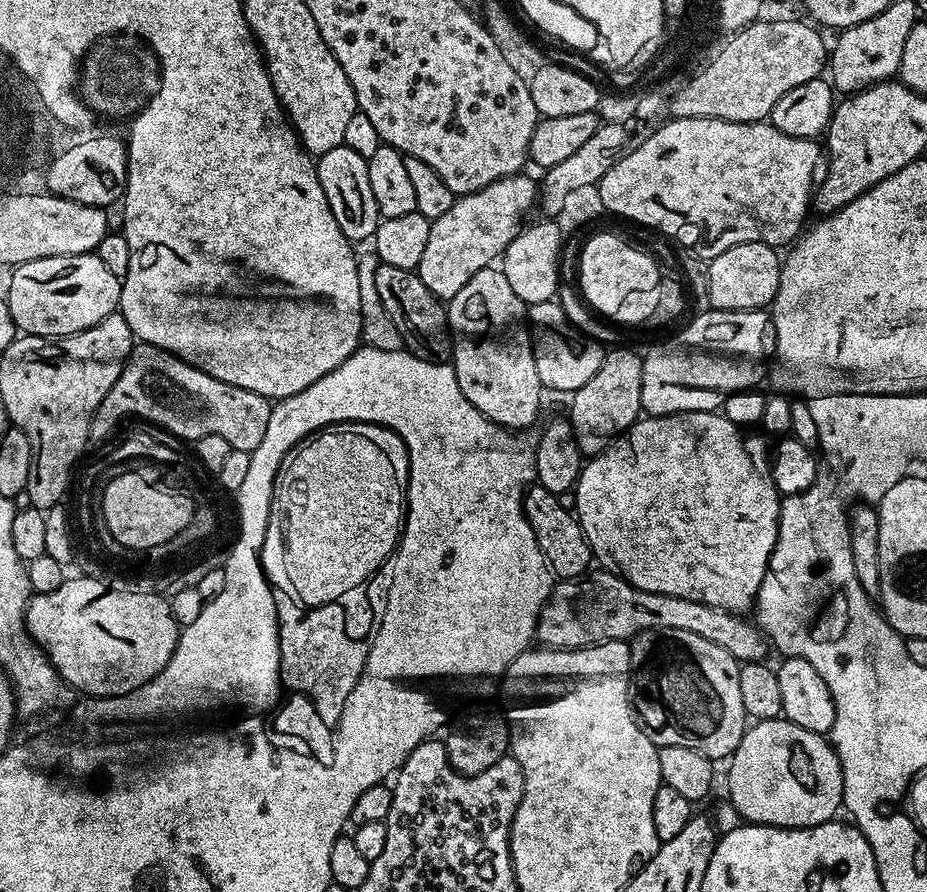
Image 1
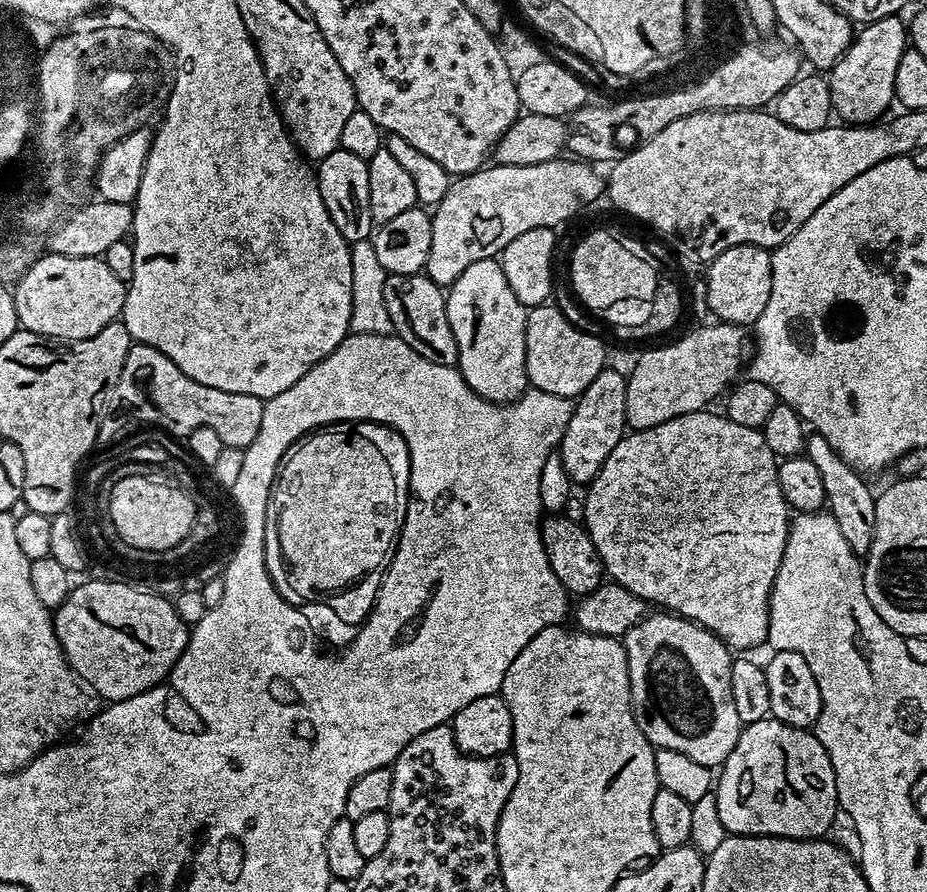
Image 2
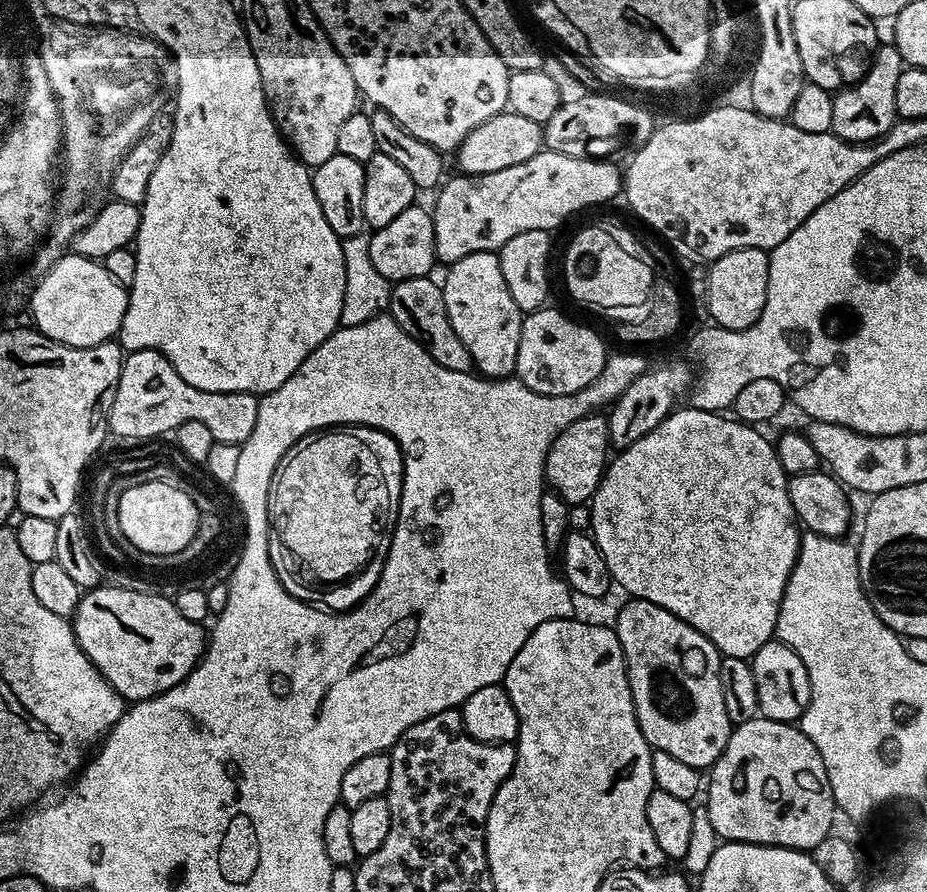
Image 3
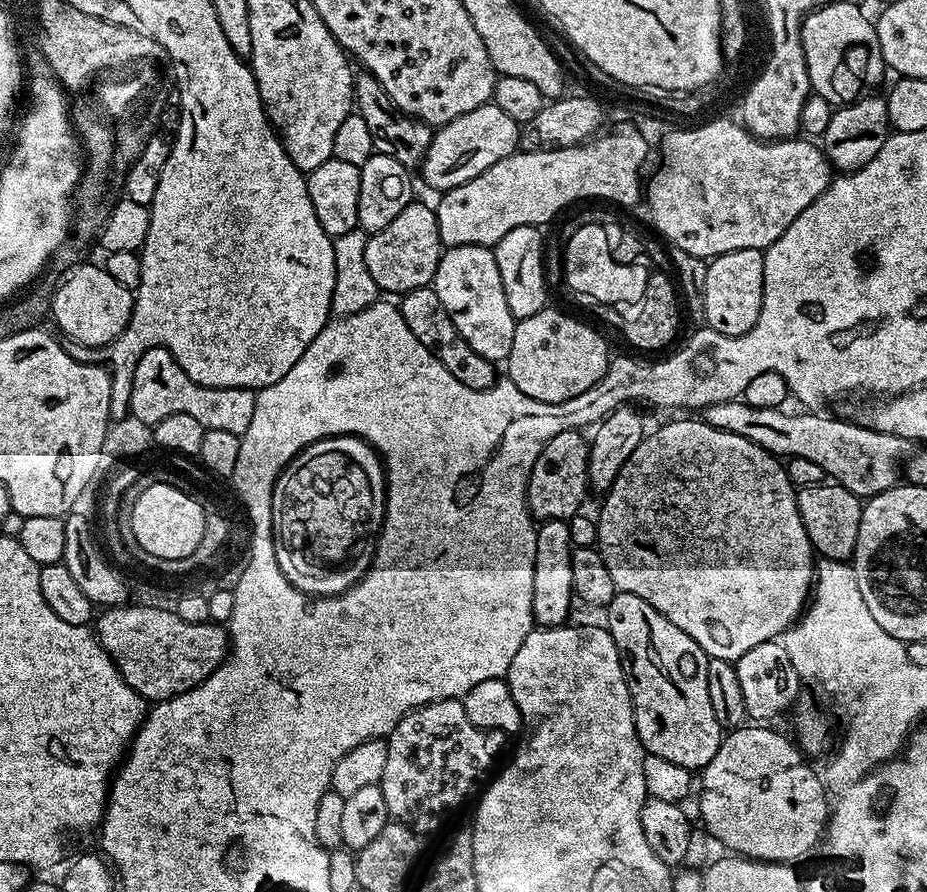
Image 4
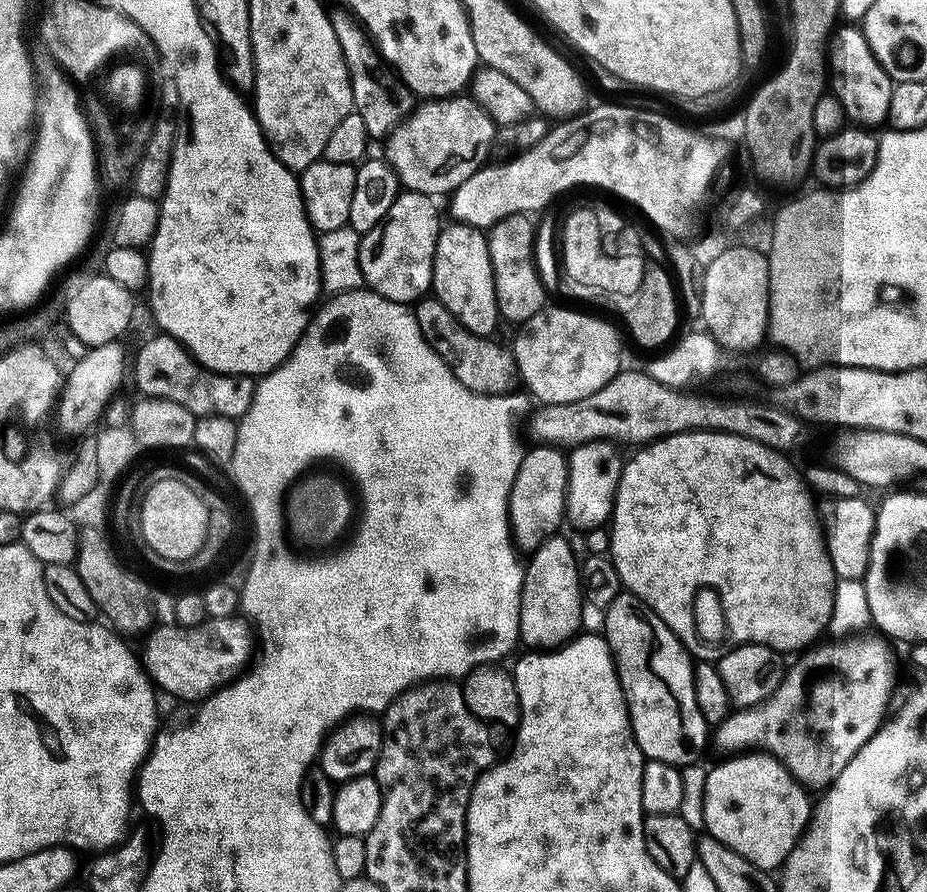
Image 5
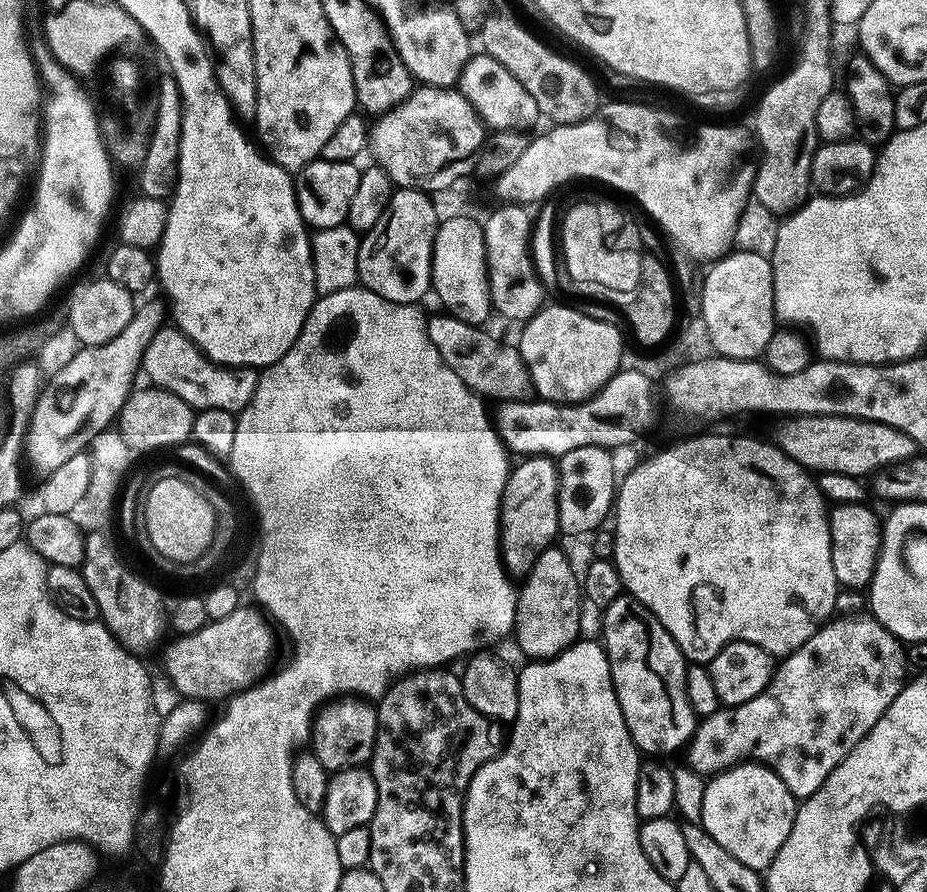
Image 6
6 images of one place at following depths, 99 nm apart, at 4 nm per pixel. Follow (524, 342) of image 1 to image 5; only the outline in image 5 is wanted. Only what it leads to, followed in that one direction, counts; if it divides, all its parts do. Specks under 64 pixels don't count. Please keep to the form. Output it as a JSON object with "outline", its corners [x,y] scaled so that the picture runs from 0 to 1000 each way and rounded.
{"outline":[[[491,249],[480,250],[475,258],[475,266],[470,272],[470,279],[468,280],[468,298],[466,299],[466,322],[465,326],[468,328],[469,335],[477,339],[477,343],[481,343],[481,348],[485,348],[485,352],[490,352],[490,357],[494,357],[494,361],[503,370],[507,370],[513,377],[530,378],[531,372],[535,368],[535,362],[540,362],[542,355],[537,348],[537,339],[535,337],[535,326],[533,325],[533,303],[529,298],[529,280],[526,279],[525,263],[519,257],[507,253],[506,251],[493,251]]]}

